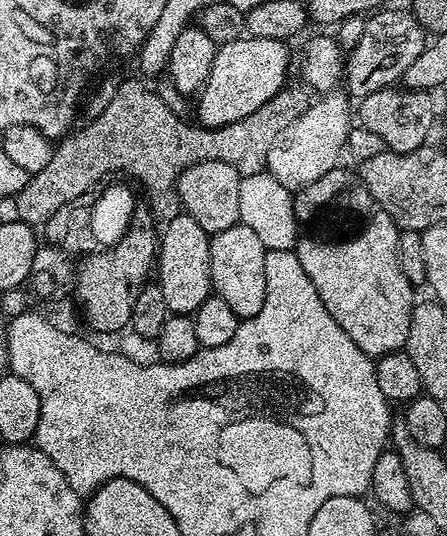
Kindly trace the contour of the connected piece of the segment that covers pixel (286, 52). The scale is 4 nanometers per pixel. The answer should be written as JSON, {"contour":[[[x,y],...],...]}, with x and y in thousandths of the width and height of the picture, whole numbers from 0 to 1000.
{"contour":[[[555,65],[510,82],[488,84],[477,108],[477,131],[468,131],[468,146],[441,175],[443,229],[456,239],[492,239],[512,235],[512,228],[539,228],[539,220],[557,220],[566,205],[584,205],[584,198],[593,198],[593,190],[602,190],[602,183],[617,179],[644,155],[642,132],[651,127],[651,97],[642,88],[644,84],[629,75]]]}

